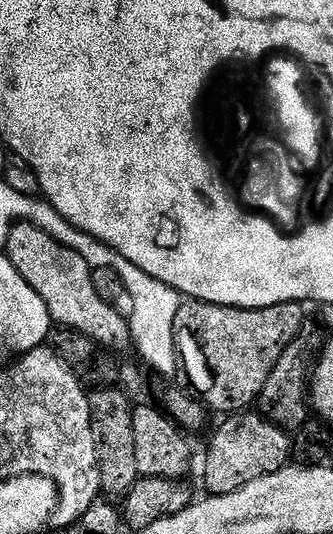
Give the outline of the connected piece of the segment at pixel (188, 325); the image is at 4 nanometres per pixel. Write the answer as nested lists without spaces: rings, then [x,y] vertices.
[[[195,299],[181,302],[178,319],[174,319],[174,339],[182,377],[184,373],[188,380],[187,388],[205,408],[220,405],[220,415],[245,412],[261,395],[279,356],[299,335],[306,318],[304,309],[297,301],[260,309],[240,309]]]

